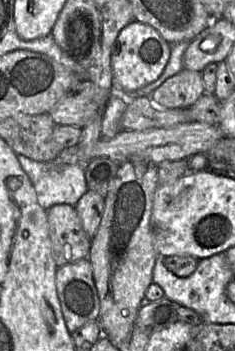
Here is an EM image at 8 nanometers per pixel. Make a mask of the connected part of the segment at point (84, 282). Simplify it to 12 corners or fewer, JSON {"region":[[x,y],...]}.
{"region":[[88,258],[58,267],[55,284],[70,333],[99,321]]}

